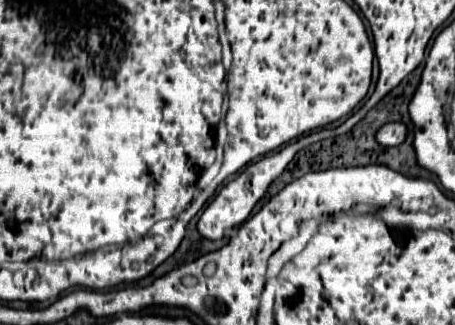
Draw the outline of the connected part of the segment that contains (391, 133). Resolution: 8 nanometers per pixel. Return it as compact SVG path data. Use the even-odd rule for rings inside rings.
M386 123L386 125L378 131L376 139L378 139L378 143L382 143L382 145L386 145L386 147L392 147L392 145L404 143L406 135L408 135L408 129L406 129L404 123Z

